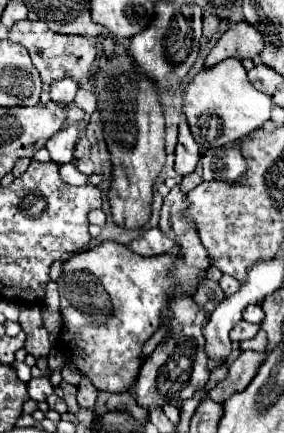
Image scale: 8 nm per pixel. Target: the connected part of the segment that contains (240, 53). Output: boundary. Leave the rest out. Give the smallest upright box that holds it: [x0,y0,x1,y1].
[204,23,264,69]

